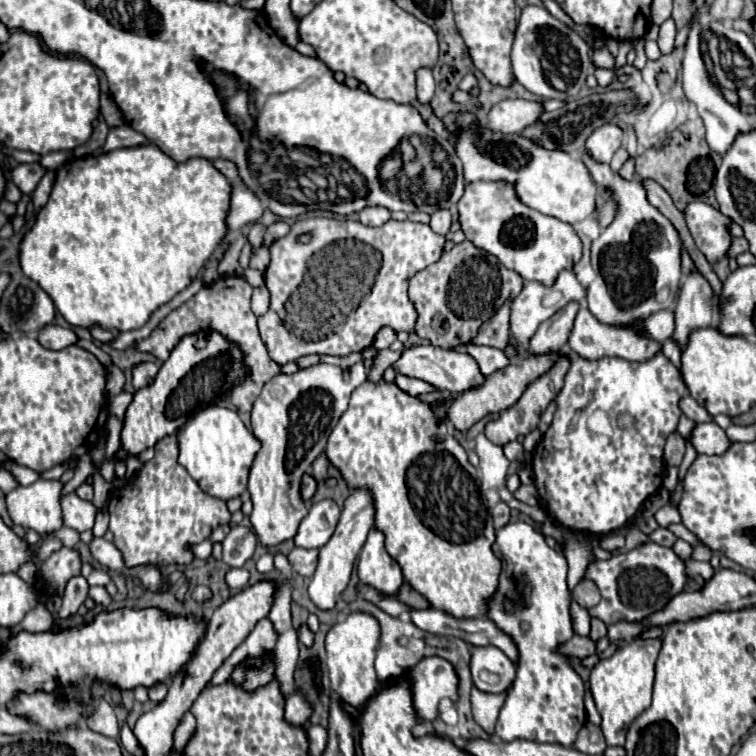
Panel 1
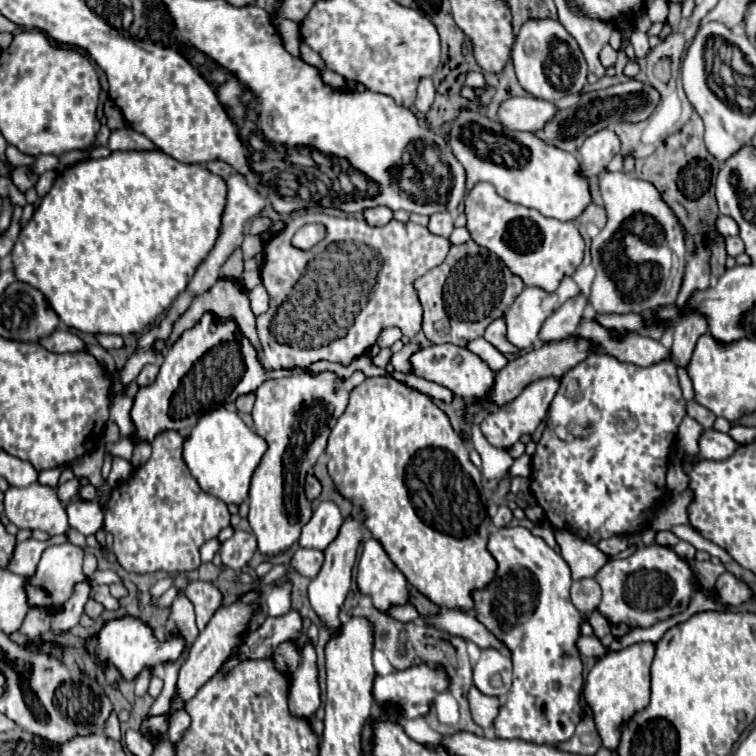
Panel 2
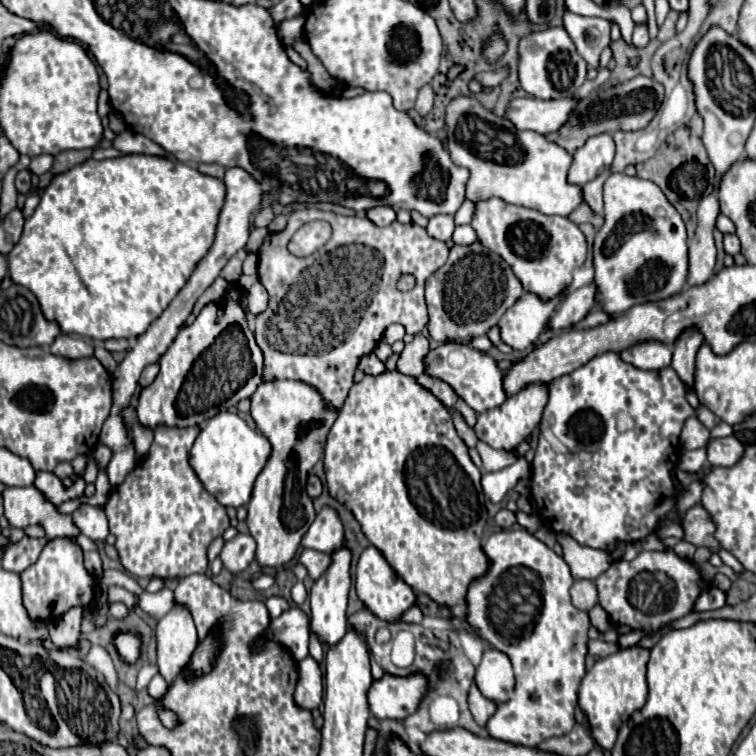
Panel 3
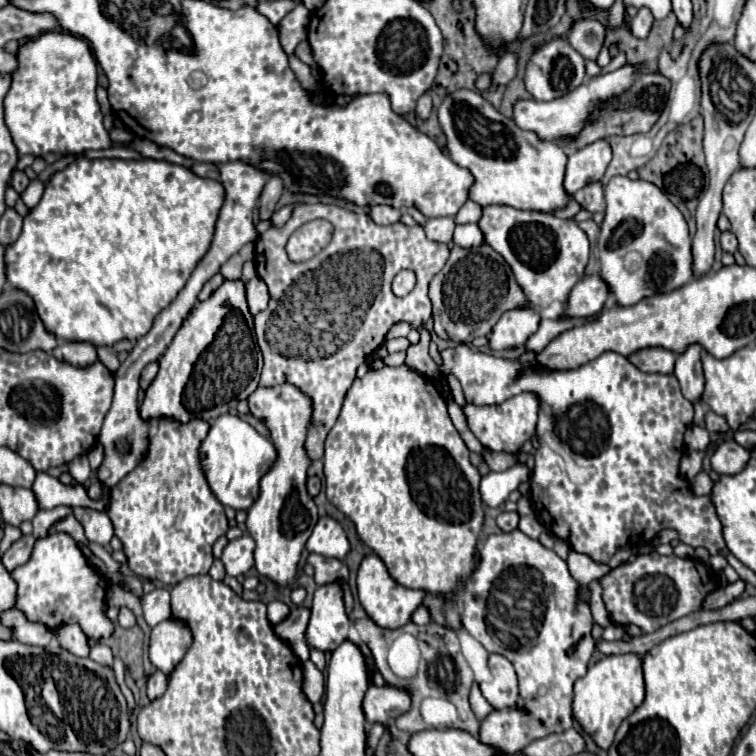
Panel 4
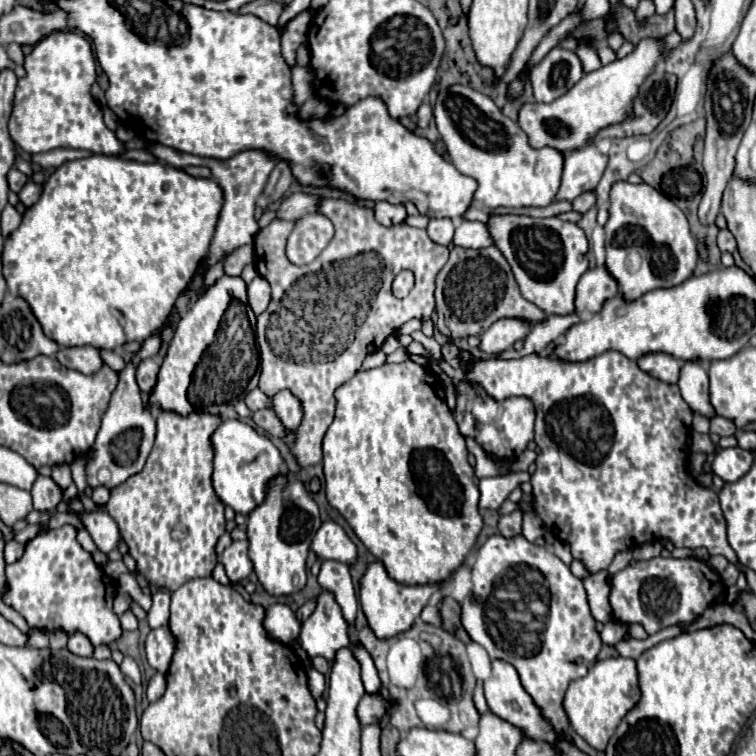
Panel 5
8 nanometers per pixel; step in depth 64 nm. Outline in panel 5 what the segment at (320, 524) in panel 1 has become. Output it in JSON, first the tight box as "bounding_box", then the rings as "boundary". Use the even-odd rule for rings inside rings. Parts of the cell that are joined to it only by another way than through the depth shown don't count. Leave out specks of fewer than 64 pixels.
{"bounding_box":[312,520,358,564],"boundary":[[[328,520],[320,526],[320,530],[314,536],[312,550],[318,558],[324,560],[338,560],[342,564],[354,564],[358,550],[356,544],[348,538],[348,534],[338,526],[336,522]]]}

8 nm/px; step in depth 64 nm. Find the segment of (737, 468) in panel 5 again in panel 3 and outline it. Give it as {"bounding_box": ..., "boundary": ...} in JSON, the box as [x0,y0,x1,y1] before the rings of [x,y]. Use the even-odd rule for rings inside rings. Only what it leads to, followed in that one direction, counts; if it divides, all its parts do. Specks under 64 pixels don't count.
{"bounding_box":[708,436,744,468],"boundary":[[[736,436],[710,440],[710,444],[708,444],[708,462],[716,468],[718,466],[730,468],[732,464],[736,464],[740,460],[742,454],[744,454],[744,444]]]}

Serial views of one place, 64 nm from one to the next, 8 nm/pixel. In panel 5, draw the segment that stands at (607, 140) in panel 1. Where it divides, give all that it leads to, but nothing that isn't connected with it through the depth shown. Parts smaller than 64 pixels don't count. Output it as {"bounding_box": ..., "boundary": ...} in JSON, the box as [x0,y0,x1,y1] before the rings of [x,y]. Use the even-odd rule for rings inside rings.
{"bounding_box":[556,144,608,202],"boundary":[[[588,144],[584,148],[566,154],[556,200],[572,202],[576,196],[594,190],[604,174],[606,164],[608,156],[604,156],[594,144]]]}

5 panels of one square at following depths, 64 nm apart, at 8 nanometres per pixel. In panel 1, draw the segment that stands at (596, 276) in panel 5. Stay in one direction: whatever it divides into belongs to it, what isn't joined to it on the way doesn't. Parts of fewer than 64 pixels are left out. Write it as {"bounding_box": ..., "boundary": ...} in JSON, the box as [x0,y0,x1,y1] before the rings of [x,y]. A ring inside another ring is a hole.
{"bounding_box":[528,302,580,354],"boundary":[[[578,302],[566,304],[560,312],[556,312],[556,316],[550,316],[544,324],[540,324],[538,332],[530,340],[528,352],[548,354],[548,352],[556,352],[564,348],[568,344],[568,336],[572,332],[572,324],[574,324],[578,308],[580,308]]]}

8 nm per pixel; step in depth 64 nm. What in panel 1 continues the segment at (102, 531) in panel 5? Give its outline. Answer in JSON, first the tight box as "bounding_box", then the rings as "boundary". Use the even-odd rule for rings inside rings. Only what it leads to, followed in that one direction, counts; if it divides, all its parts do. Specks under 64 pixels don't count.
{"bounding_box":[62,494,98,532],"boundary":[[[68,494],[62,498],[62,512],[64,512],[64,526],[84,532],[84,530],[92,530],[98,508],[92,502],[78,498],[76,494]]]}

